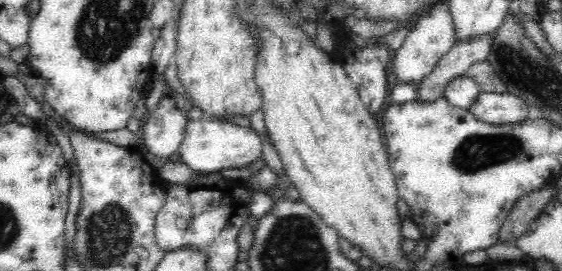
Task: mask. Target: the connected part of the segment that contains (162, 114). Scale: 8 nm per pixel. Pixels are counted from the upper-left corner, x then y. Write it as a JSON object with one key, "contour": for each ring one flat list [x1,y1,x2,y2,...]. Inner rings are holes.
{"contour":[[170,96,161,98,142,127,143,144,157,157,168,158,177,152,185,135,189,120,175,103,176,99]]}

